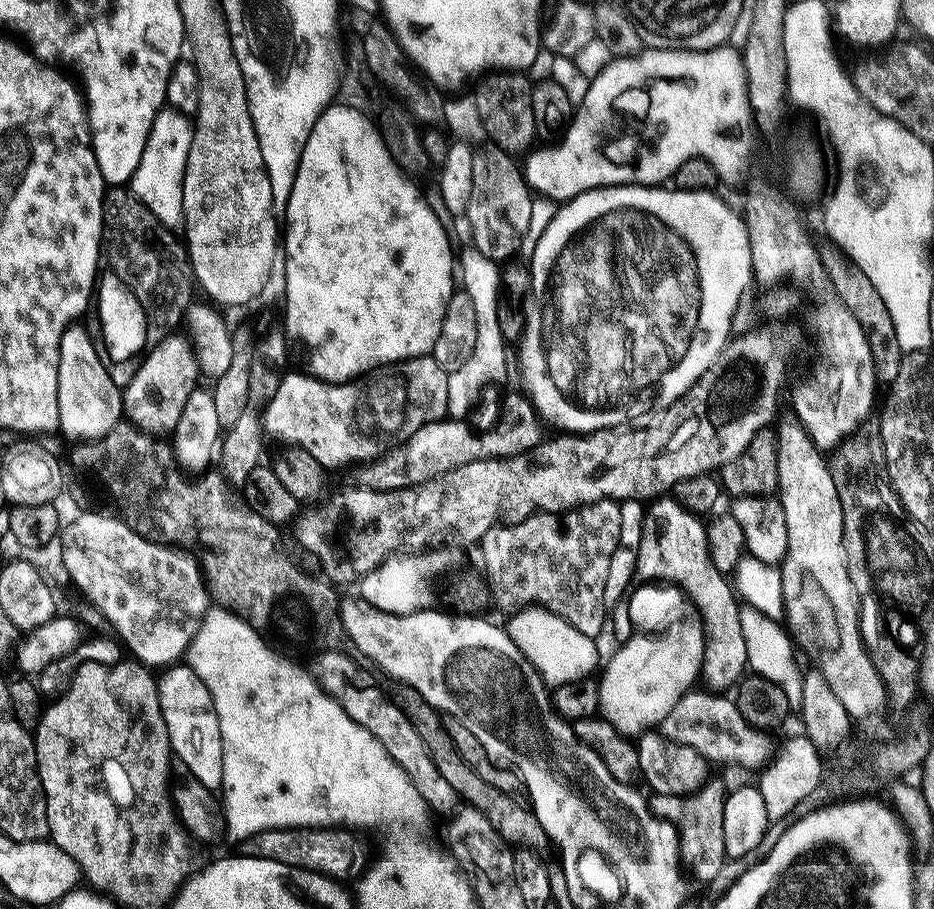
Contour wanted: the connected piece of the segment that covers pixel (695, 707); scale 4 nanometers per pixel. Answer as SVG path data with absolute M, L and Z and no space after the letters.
M693 690L684 695L682 701L682 712L684 708L684 736L682 735L682 743L690 746L690 750L698 750L698 754L702 754L702 758L713 765L737 764L740 768L763 769L774 755L774 744L772 748L772 740L768 737L771 735L765 734L759 729L751 728L746 722L746 718L742 718L742 714L736 708L735 699L728 697L727 700L724 697L727 695L717 694L712 690L707 691L699 692L699 690Z

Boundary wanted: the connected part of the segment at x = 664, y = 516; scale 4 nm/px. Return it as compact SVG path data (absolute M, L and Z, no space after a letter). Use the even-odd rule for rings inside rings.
M671 498L651 501L644 513L642 538L636 555L636 576L644 582L667 582L688 595L704 620L703 679L712 680L713 689L731 689L748 668L746 638L742 638L740 621L742 604L729 577L719 572L710 558L705 521Z

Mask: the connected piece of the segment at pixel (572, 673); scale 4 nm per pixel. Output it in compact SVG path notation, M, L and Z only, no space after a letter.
M539 606L519 609L513 616L516 617L506 624L507 634L527 660L536 665L546 685L574 682L583 676L592 676L597 671L597 641L586 634L578 634L578 630L574 630L574 626L567 624L561 616Z

